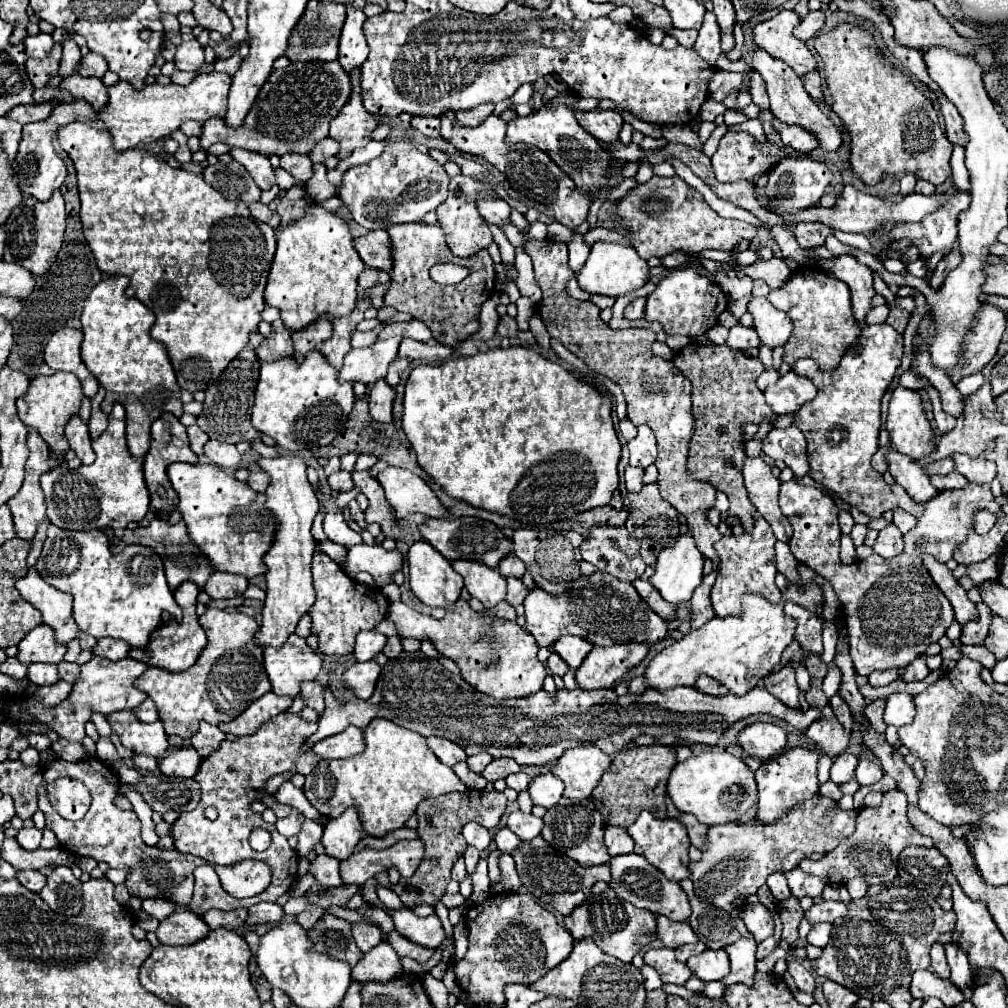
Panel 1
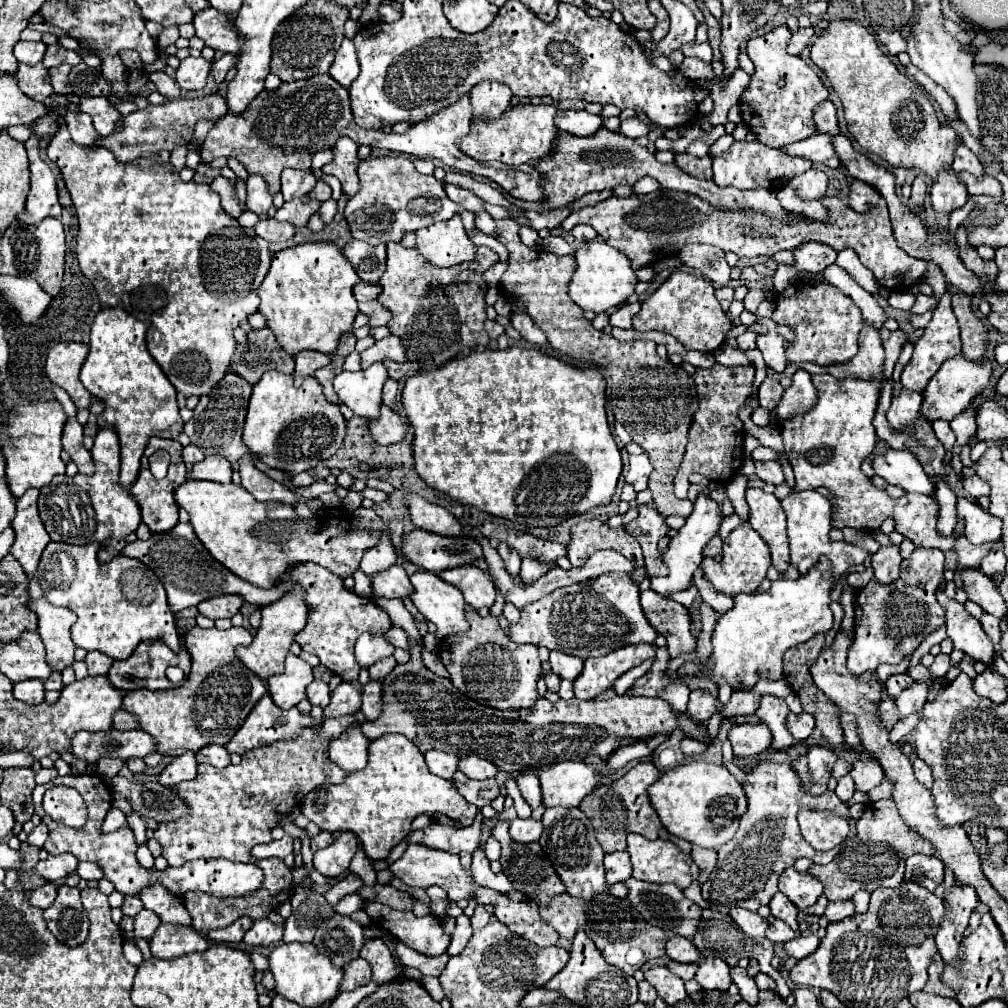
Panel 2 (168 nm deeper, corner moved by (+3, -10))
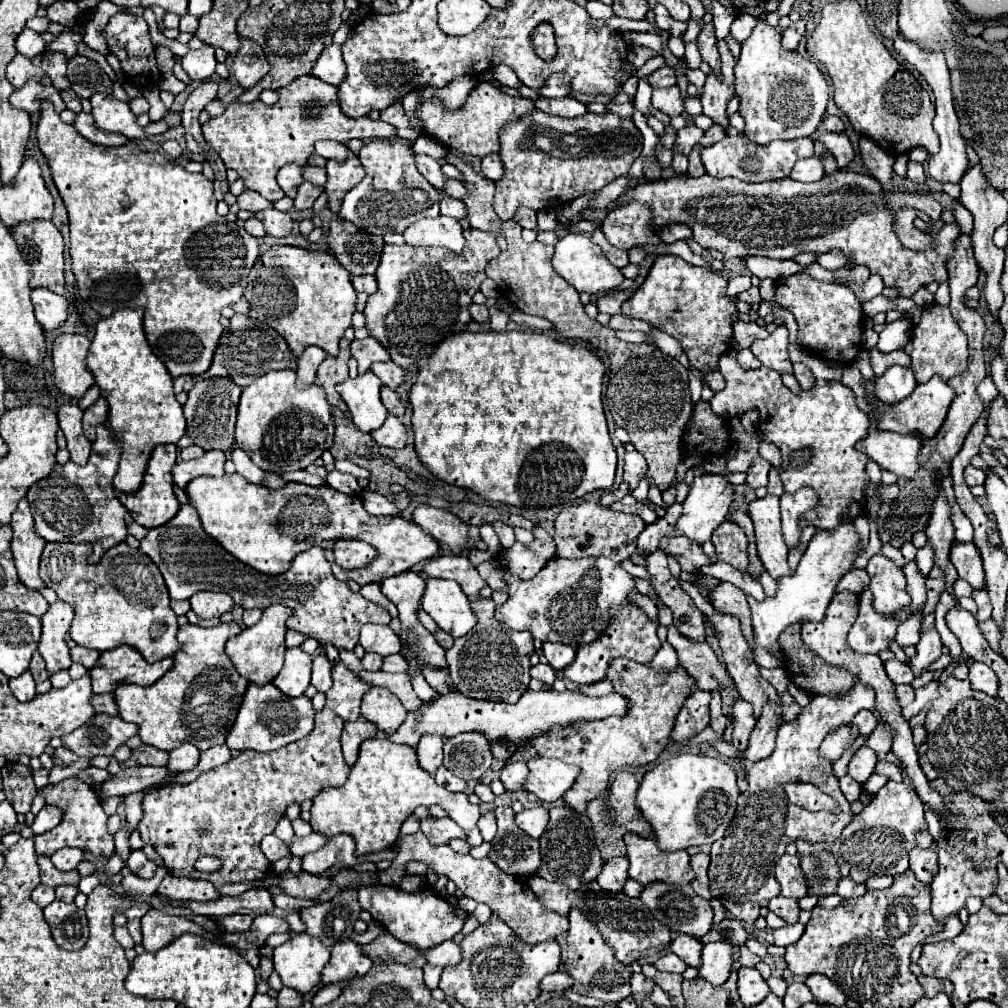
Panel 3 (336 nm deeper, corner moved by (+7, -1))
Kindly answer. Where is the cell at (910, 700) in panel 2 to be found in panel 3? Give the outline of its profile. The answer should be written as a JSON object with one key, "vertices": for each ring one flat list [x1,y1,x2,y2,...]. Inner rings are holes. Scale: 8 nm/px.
{"vertices":[[934,626,920,632,920,642,916,644,916,650,918,650,918,656,910,660,910,666,914,674,920,676,926,670,926,666,930,666,934,660,942,656,942,640]]}

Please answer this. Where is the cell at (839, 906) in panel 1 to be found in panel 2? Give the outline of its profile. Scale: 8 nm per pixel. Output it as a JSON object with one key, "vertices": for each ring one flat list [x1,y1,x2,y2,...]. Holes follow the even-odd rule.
{"vertices":[[834,901,834,903,828,903,826,911,822,917,828,919,828,923,836,923,840,919,846,919,854,913,854,905,852,901]]}

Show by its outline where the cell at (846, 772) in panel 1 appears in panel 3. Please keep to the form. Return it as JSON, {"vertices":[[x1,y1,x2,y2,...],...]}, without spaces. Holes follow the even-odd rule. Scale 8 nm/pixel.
{"vertices":[[848,774,840,778,840,790,842,790,842,794,846,796,848,802,858,800,858,796,862,794,862,786,856,780,852,780,852,776,848,776]]}

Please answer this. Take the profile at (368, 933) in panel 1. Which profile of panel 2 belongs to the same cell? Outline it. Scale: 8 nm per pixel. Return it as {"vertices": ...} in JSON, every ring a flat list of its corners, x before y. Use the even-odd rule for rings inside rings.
{"vertices":[[368,939,362,947,362,957,372,965,372,979,378,983,404,975,396,969,396,963,382,939]]}

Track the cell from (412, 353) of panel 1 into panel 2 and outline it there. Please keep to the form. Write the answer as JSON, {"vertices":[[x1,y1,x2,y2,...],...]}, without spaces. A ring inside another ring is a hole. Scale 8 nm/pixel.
{"vertices":[[386,359,386,361,384,361,384,365,388,367,390,377,392,377,392,379,396,379,396,381,406,379,406,377,416,375,416,373,420,373,420,371,422,371,416,363,396,363,396,361,392,361,392,359]]}

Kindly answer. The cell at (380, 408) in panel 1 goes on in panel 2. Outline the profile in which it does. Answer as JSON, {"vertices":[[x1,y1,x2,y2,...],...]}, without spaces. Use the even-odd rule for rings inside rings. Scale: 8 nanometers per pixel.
{"vertices":[[386,405,380,407,378,421,370,421,370,435,380,445,392,445,402,441,406,431,408,425,402,421,402,417]]}

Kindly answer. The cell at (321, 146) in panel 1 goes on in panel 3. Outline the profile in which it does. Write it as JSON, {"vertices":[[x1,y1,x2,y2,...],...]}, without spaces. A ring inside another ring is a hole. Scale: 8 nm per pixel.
{"vertices":[[320,140,320,142,316,142,316,154,320,154,326,160,346,160,348,148,346,148,346,144,340,144,340,142]]}

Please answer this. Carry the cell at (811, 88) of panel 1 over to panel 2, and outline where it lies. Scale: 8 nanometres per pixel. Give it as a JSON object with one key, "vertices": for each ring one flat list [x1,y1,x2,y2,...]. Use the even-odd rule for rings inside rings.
{"vertices":[[830,99,828,101,822,101,816,107,814,121,816,121,816,129,820,133,832,133,832,135,838,135,840,133,838,121,836,121,836,107,834,107,834,103]]}

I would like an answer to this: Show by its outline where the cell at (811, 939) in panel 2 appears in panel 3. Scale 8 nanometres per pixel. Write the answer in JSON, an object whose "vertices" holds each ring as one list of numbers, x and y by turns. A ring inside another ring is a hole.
{"vertices":[[800,922,784,926,784,928,778,928,778,930,774,930,774,944,786,948,786,946,794,944,796,940,800,940,802,934,804,934,804,924,800,924]]}

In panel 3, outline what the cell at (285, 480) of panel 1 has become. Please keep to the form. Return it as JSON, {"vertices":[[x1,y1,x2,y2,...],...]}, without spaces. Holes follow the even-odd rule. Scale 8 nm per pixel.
{"vertices":[[274,604,264,610,260,622,256,622,250,628,244,628,238,636,234,636,226,642,226,654,232,660,232,664,240,676,244,676,246,680,250,680,258,686,264,686,276,678,276,674,280,672,282,662,284,662,284,652,286,652,284,634,286,634,286,620,290,616,292,616,290,608]]}

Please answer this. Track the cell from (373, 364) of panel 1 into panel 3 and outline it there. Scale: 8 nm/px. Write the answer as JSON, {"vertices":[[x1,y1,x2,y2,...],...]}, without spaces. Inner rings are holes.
{"vertices":[[372,372,348,378,336,386,336,392,352,414,352,422,366,434,380,428,388,416,388,410,380,400,380,386,380,378]]}

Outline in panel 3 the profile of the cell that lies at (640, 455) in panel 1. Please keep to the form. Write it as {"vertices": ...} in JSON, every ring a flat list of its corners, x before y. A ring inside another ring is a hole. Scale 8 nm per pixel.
{"vertices":[[626,452,626,464,624,464,624,482,630,486,628,490,632,492,638,482,646,476,648,472,648,464,644,460,644,456,640,456,640,452]]}

